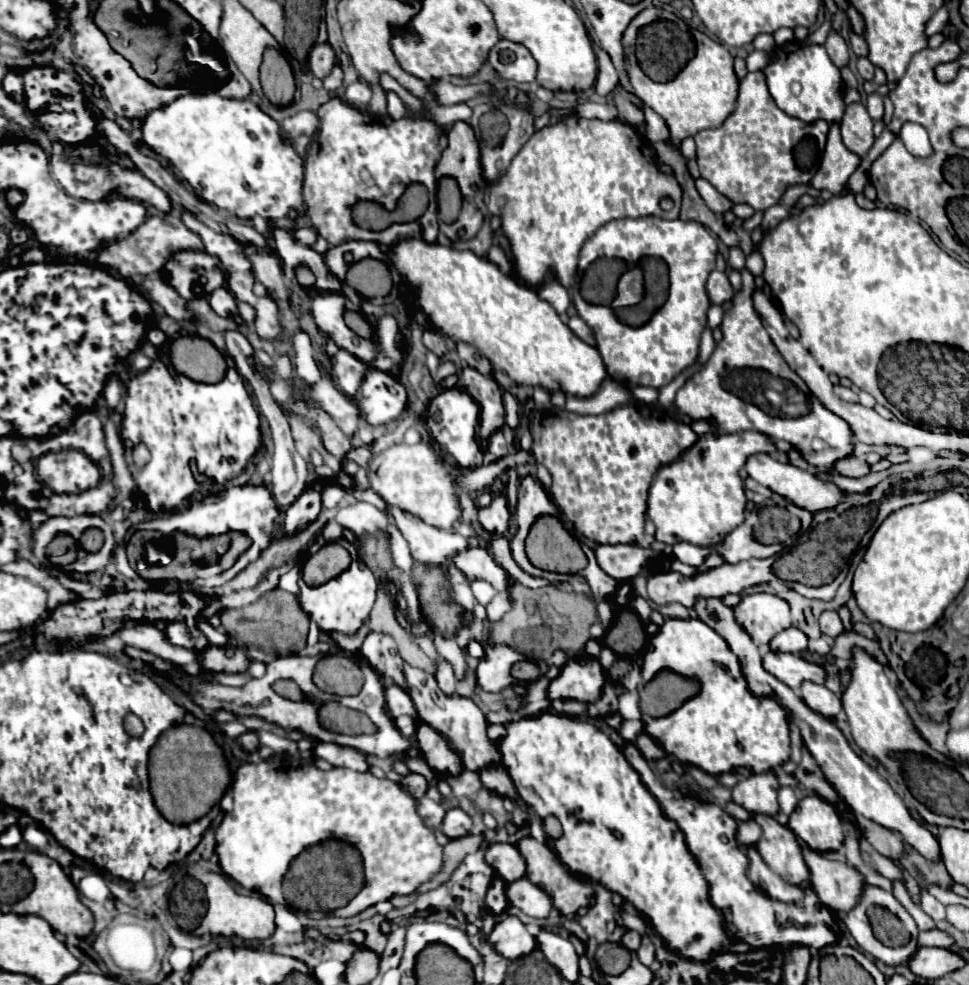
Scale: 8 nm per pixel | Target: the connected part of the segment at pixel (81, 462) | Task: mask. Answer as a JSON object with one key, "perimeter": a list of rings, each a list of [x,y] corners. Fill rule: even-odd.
{"perimeter":[[[79,450],[49,452],[35,460],[39,482],[59,494],[79,494],[101,480],[99,466]]]}

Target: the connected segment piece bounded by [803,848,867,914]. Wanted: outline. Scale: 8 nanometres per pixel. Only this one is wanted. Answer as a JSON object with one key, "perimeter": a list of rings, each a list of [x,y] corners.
{"perimeter":[[[803,848],[811,872],[811,886],[819,900],[837,914],[847,914],[859,904],[865,888],[865,876],[845,862],[833,862],[809,848]]]}

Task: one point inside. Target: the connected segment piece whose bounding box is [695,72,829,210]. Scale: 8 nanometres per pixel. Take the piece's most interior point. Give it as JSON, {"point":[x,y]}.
{"point":[756,127]}

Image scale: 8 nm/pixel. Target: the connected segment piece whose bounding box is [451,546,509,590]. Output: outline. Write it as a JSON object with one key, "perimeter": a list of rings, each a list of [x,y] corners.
{"perimeter":[[[469,548],[467,552],[461,552],[451,560],[465,576],[467,580],[483,578],[489,584],[493,584],[497,590],[507,590],[509,588],[509,572],[499,566],[491,554],[489,548]]]}

